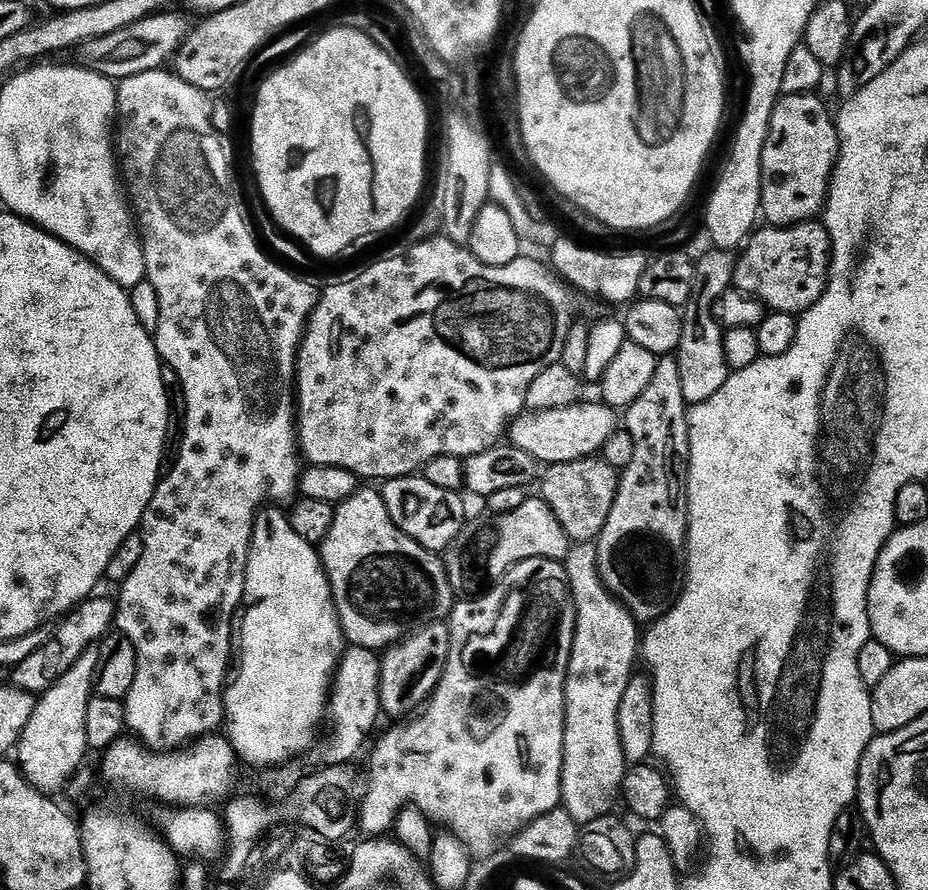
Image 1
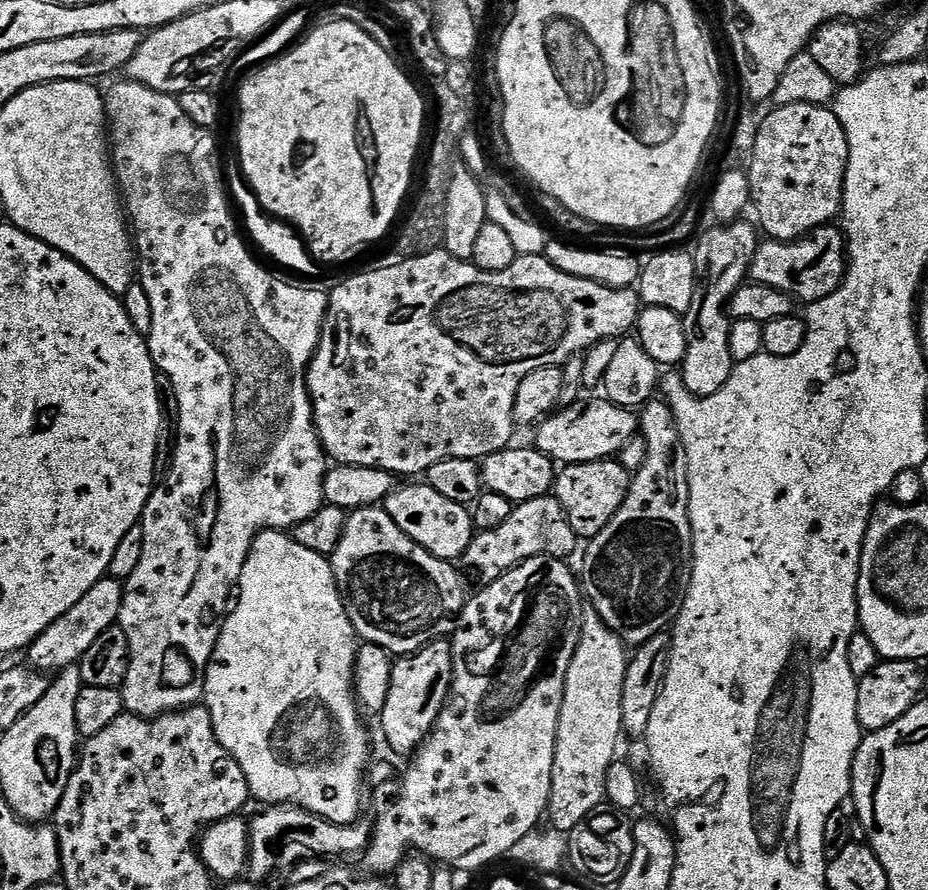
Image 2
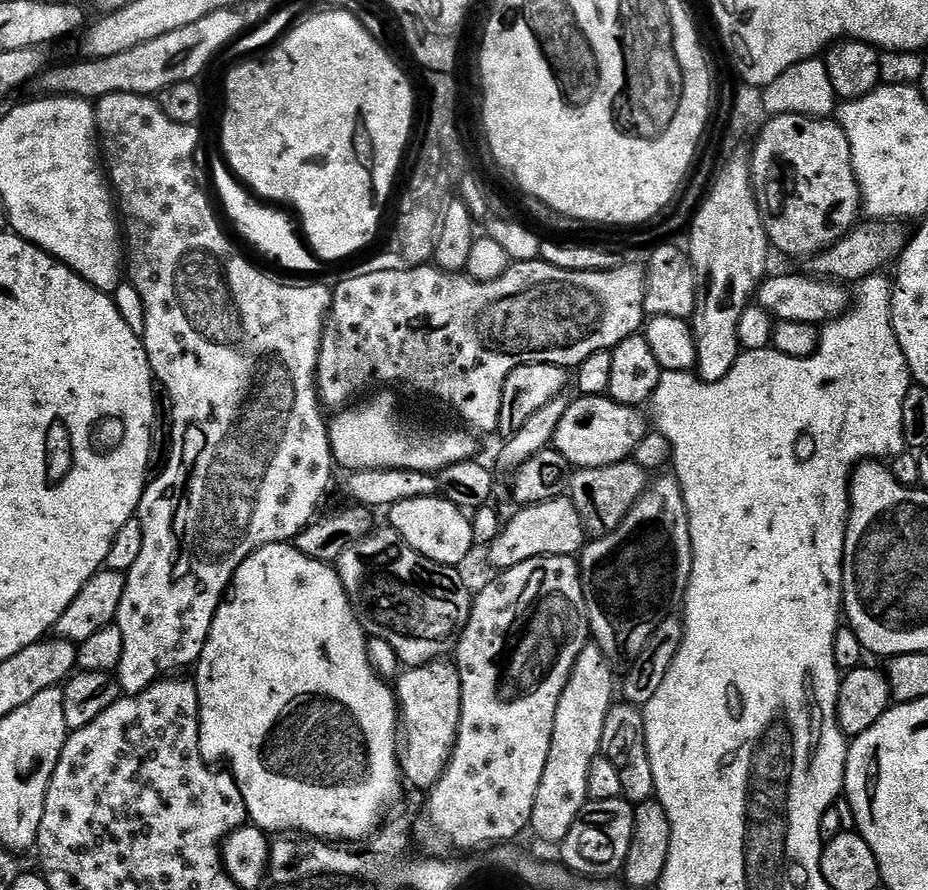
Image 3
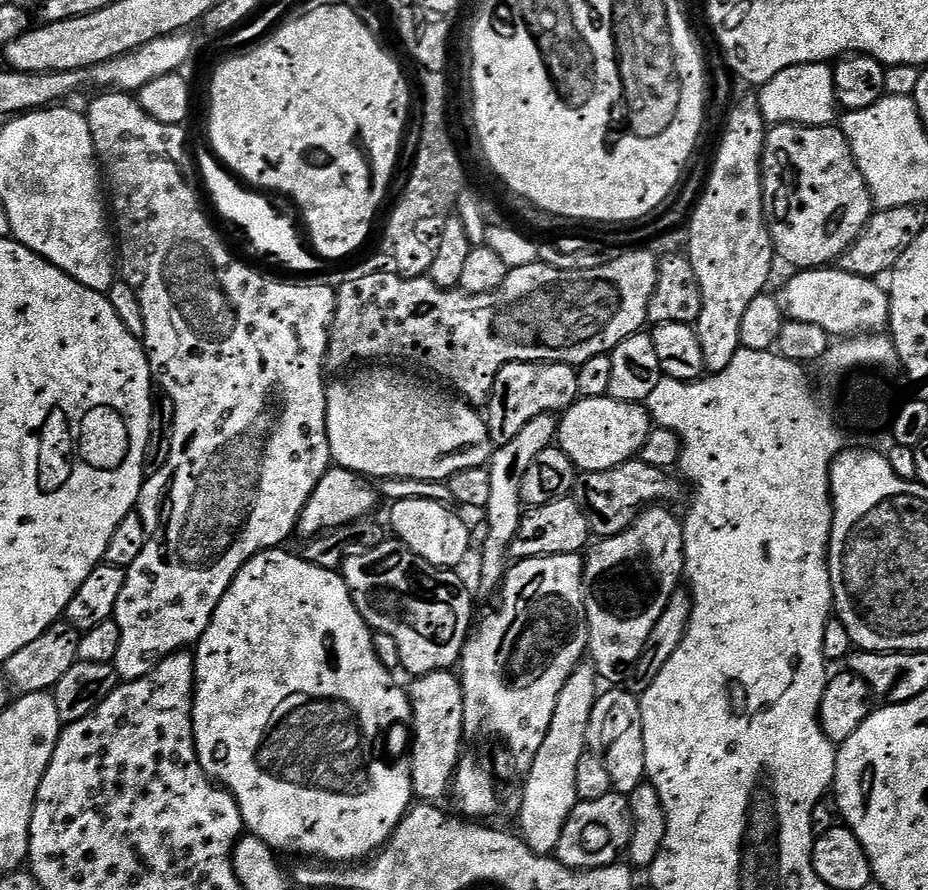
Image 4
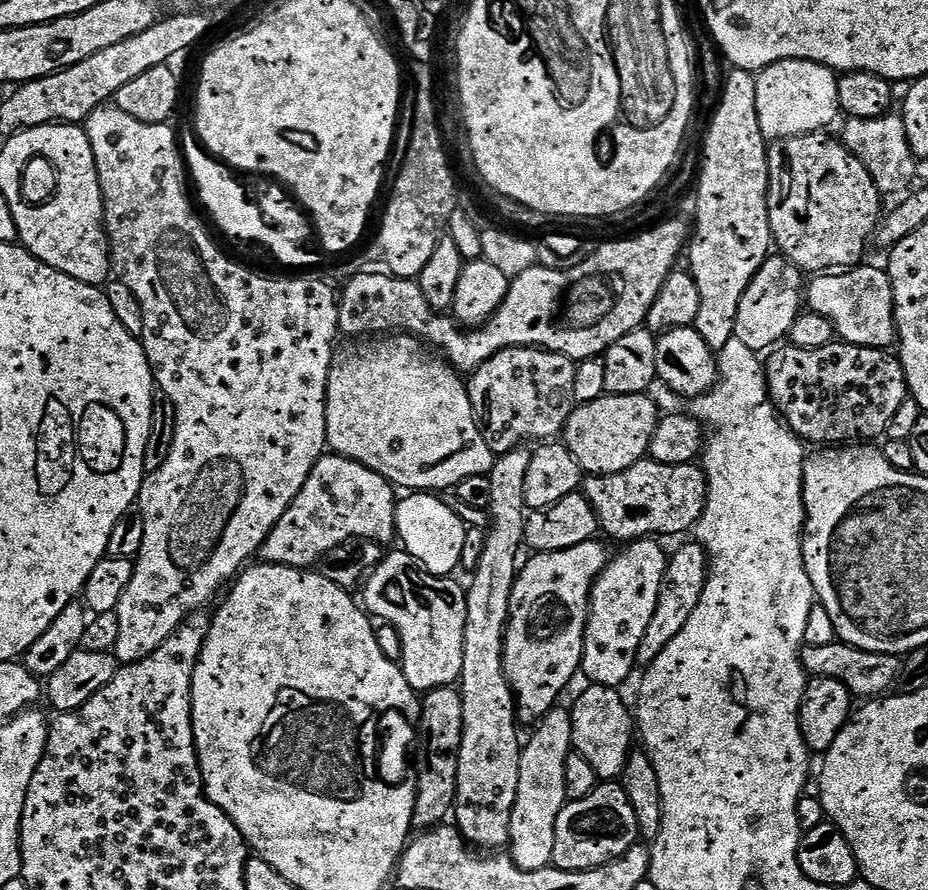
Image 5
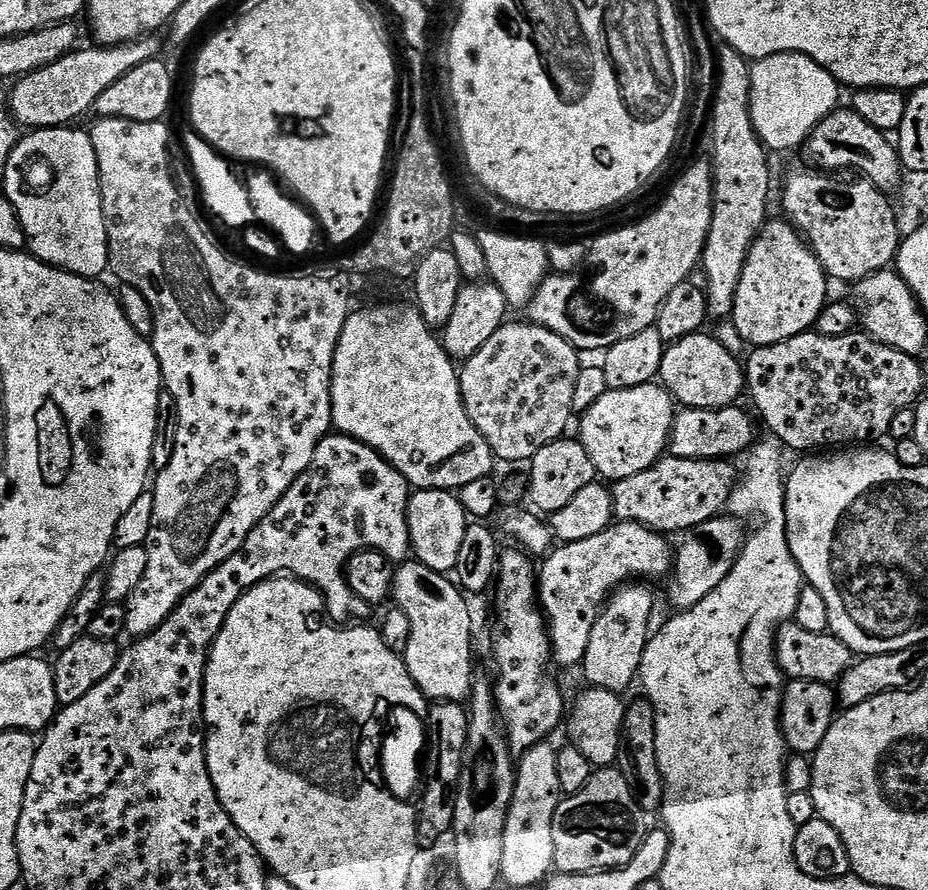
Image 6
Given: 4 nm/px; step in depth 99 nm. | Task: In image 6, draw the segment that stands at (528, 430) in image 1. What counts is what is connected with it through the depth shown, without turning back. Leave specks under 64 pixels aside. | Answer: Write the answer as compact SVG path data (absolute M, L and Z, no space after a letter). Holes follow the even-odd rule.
M656 382L633 388L614 388L602 394L602 398L598 398L598 402L594 402L594 406L590 406L590 410L586 410L579 417L578 433L580 445L586 450L586 454L590 454L590 462L594 462L597 477L615 482L622 478L630 478L630 474L642 474L642 470L654 466L656 461L665 455L672 420L677 411L677 405L668 389Z

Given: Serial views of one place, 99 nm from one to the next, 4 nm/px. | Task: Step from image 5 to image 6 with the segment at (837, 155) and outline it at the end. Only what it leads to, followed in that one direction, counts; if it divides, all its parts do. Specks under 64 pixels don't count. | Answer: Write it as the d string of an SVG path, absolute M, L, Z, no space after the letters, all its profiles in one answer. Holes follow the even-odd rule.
M824 170L811 171L796 172L784 184L783 215L788 223L804 237L808 247L833 281L855 282L875 272L885 271L895 261L902 239L900 224L896 221L896 212L888 201L889 197L867 178L841 178Z

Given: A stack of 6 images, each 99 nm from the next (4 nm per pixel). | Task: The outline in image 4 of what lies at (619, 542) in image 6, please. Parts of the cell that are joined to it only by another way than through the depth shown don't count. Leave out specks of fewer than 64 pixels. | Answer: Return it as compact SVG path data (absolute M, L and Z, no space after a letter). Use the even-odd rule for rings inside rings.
M558 554L517 560L504 573L504 583L499 589L500 608L479 617L464 653L460 656L458 675L464 686L464 731L469 737L485 732L504 740L506 747L521 766L534 762L546 730L550 730L550 718L554 718L554 706L558 706L558 694L570 678L573 670L581 667L588 650L588 615L584 601L584 556Z

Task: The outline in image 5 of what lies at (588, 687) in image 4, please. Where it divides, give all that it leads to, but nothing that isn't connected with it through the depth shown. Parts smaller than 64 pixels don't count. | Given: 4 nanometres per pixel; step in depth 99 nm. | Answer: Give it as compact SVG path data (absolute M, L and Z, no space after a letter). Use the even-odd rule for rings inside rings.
M555 707L539 721L536 733L527 737L520 754L518 794L510 818L510 854L522 870L542 870L552 864L556 852L558 814L568 803L566 760L572 747L572 713Z

